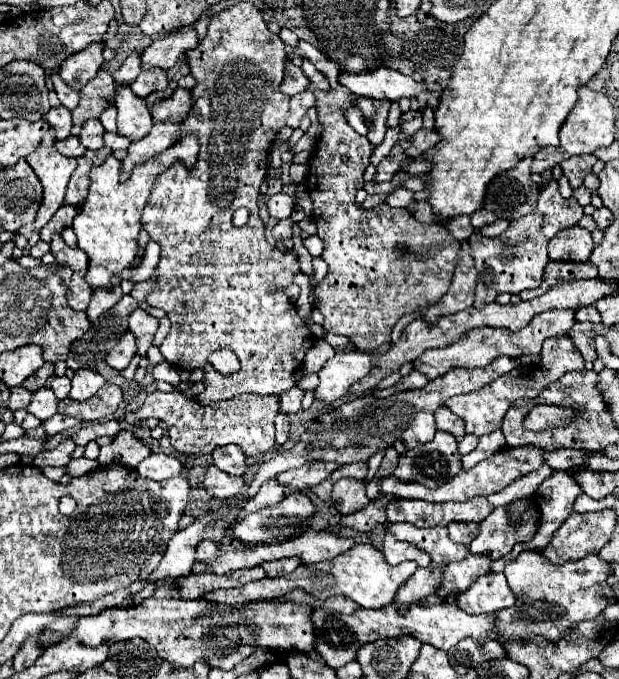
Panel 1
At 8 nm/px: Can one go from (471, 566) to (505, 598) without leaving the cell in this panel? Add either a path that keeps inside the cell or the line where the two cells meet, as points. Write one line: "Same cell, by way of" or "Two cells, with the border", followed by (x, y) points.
Two cells, with the border (457, 596), (466, 591), (478, 577), (491, 572)

